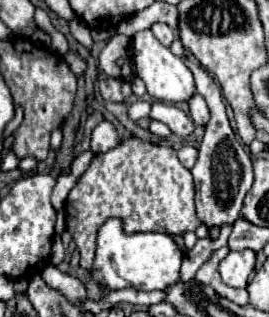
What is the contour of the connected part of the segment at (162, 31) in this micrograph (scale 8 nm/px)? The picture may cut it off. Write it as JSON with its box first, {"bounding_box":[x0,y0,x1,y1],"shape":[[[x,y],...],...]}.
{"bounding_box":[151,24,175,46],"shape":[[[153,24],[151,26],[151,32],[155,34],[155,38],[163,44],[163,46],[171,46],[171,42],[175,40],[175,30],[173,28],[169,28],[167,24]]]}

